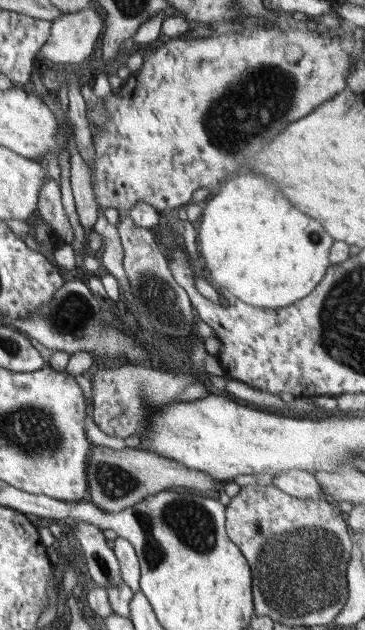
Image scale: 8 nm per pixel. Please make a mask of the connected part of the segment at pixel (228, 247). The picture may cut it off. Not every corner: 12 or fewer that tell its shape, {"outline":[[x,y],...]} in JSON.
{"outline":[[260,174],[196,224],[220,293],[272,310],[316,289],[335,240]]}

